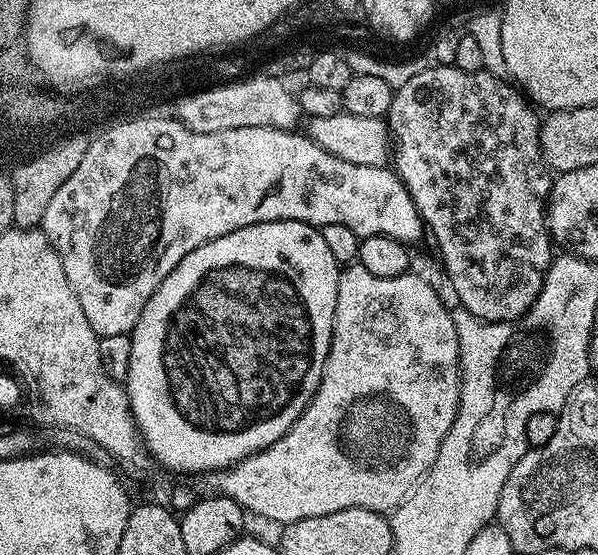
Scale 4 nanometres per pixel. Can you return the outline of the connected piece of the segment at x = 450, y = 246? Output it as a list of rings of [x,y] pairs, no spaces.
[[[435,64],[431,68],[422,67],[418,74],[408,80],[408,83],[394,91],[392,107],[388,114],[388,128],[392,138],[392,168],[412,195],[412,203],[418,209],[422,224],[428,230],[429,236],[431,233],[438,240],[438,249],[442,252],[442,265],[446,268],[445,280],[455,288],[459,306],[482,321],[521,322],[536,303],[542,290],[542,282],[546,280],[546,270],[550,268],[552,260],[552,252],[550,253],[552,242],[550,231],[546,228],[546,201],[544,200],[550,195],[552,173],[542,159],[538,138],[540,117],[534,114],[535,106],[509,80],[501,81],[500,78],[486,73],[487,71],[469,73],[453,65]]]

